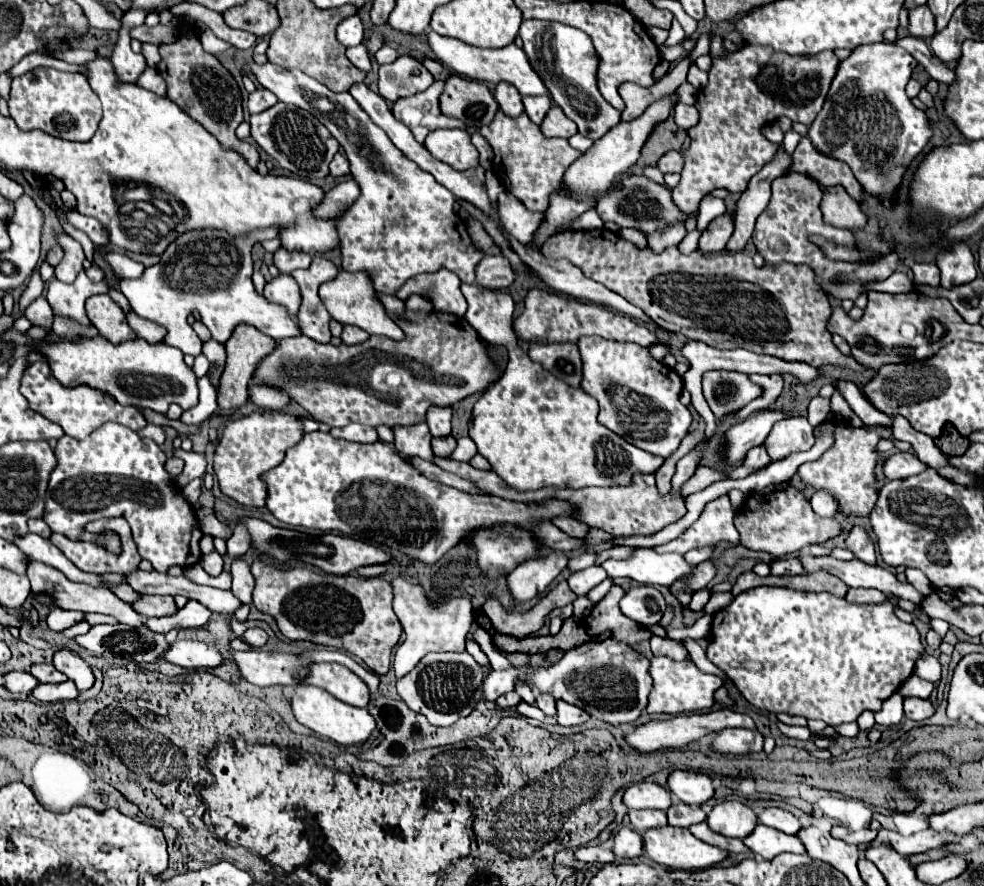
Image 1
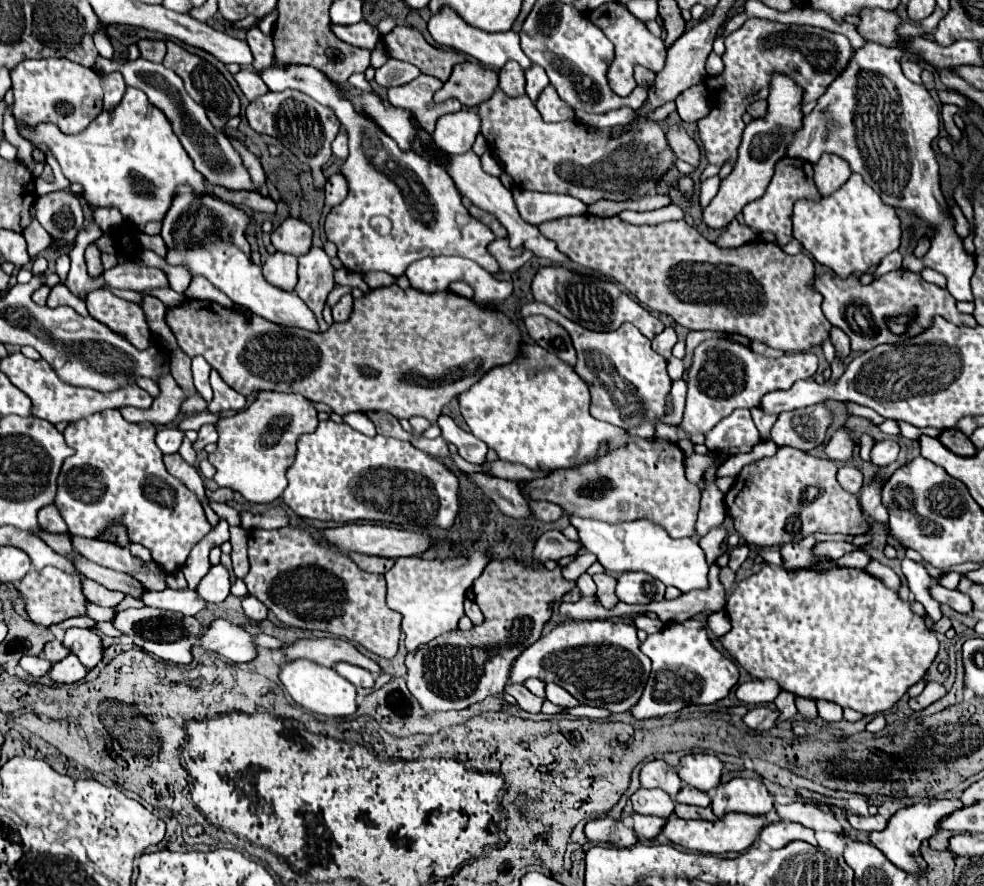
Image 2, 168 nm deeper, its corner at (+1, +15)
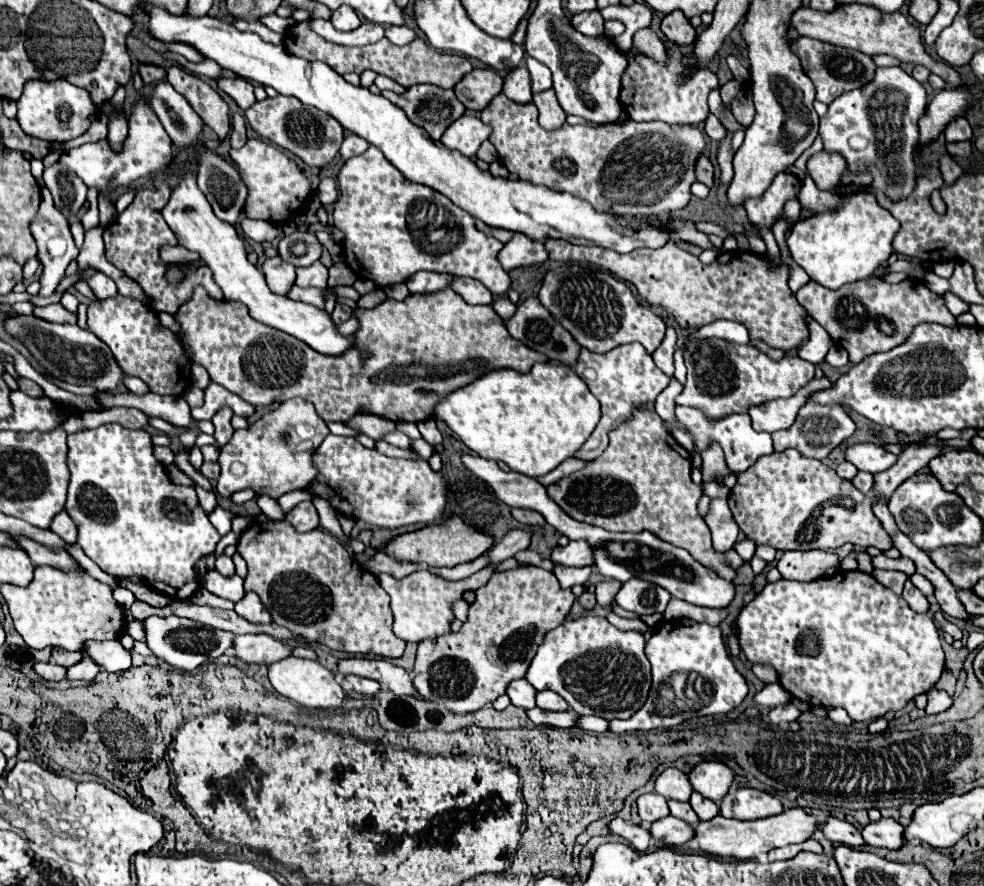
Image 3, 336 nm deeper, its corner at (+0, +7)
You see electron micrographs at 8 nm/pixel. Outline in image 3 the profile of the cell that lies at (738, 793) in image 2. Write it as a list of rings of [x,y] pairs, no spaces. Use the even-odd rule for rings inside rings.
[[[737,788],[729,790],[721,800],[721,816],[735,820],[759,820],[777,816],[783,812],[781,802],[761,790],[753,788]]]

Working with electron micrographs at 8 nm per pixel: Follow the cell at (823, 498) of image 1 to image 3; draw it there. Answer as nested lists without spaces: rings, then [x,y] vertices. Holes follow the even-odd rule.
[[[857,472],[857,476],[851,480],[863,494],[867,494],[871,488],[873,488],[873,474],[867,474],[867,472]]]

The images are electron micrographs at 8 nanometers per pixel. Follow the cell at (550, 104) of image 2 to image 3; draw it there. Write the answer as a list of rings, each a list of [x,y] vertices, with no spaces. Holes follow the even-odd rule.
[[[553,88],[535,94],[533,96],[533,104],[539,108],[539,124],[545,130],[555,130],[555,128],[559,128],[559,126],[565,124],[565,116],[567,114],[559,106]]]

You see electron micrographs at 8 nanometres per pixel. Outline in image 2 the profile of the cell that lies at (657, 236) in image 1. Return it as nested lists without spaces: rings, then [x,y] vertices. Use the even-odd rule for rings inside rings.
[[[764,18],[746,20],[746,24],[740,30],[732,32],[726,38],[726,52],[722,56],[724,72],[720,72],[718,76],[708,76],[706,82],[704,82],[708,92],[710,92],[710,98],[712,98],[712,108],[710,108],[712,112],[708,112],[702,120],[698,120],[698,136],[700,136],[702,148],[706,152],[708,164],[714,164],[718,168],[722,168],[726,162],[730,162],[732,166],[736,164],[738,146],[742,142],[742,132],[744,132],[742,114],[746,112],[746,108],[752,102],[768,98],[770,80],[776,72],[780,72],[784,76],[790,76],[804,90],[802,104],[808,104],[808,102],[818,100],[824,94],[828,84],[846,68],[850,56],[852,56],[850,40],[842,34],[836,34],[836,32],[830,32],[830,30],[824,30],[824,28],[816,28],[816,26],[780,24],[780,22],[772,22],[772,20],[764,20]]]

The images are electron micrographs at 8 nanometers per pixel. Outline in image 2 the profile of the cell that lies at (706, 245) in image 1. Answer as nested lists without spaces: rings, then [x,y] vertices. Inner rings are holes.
[[[778,74],[774,76],[770,84],[770,96],[768,96],[768,112],[764,118],[752,120],[742,136],[742,144],[738,148],[738,162],[728,178],[722,180],[720,190],[716,198],[704,208],[704,222],[714,228],[722,230],[730,224],[730,220],[742,212],[742,208],[764,194],[766,186],[770,184],[770,178],[774,174],[774,164],[784,156],[786,146],[792,140],[792,134],[802,126],[802,114],[800,114],[800,100],[802,90],[786,76]]]

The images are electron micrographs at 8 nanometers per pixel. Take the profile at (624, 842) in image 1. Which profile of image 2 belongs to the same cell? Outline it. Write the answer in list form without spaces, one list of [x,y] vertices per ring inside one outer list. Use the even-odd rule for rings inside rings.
[[[632,814],[634,818],[634,832],[640,836],[640,838],[646,838],[646,840],[652,840],[664,826],[664,818],[658,818],[658,816],[642,816],[642,814]]]

